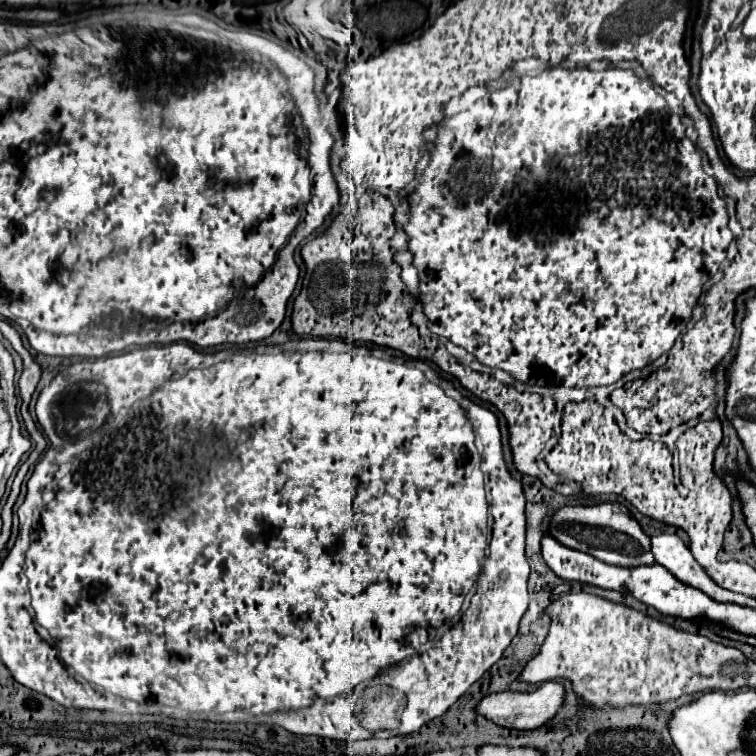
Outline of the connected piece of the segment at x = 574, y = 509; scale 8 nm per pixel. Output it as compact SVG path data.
M598 503L598 505L566 505L550 517L548 533L556 537L558 543L574 551L588 553L604 563L620 567L652 565L654 557L650 553L648 535L640 529L638 521L632 517L622 503Z

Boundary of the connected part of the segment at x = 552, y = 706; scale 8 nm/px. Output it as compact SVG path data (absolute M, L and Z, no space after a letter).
M546 681L536 691L530 691L530 693L520 693L520 691L492 693L480 701L478 713L482 713L486 719L490 719L502 727L508 727L508 729L522 729L522 731L538 729L556 717L556 713L564 707L564 699L566 699L564 685L556 683L556 681Z

